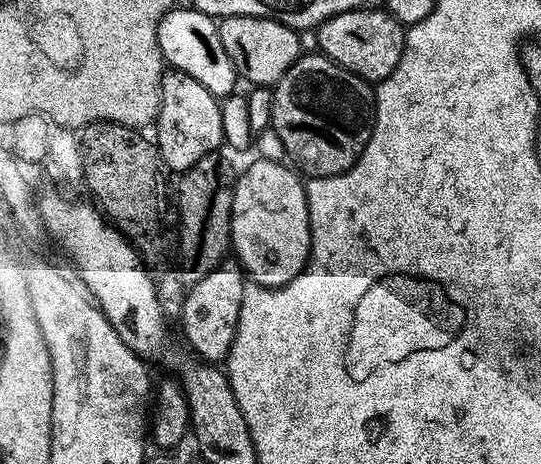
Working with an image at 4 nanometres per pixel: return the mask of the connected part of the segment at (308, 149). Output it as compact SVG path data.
M300 53L289 72L275 83L270 129L281 136L287 158L307 178L328 178L353 168L365 144L369 144L375 123L375 92L372 83L339 66L326 54L314 53Z

